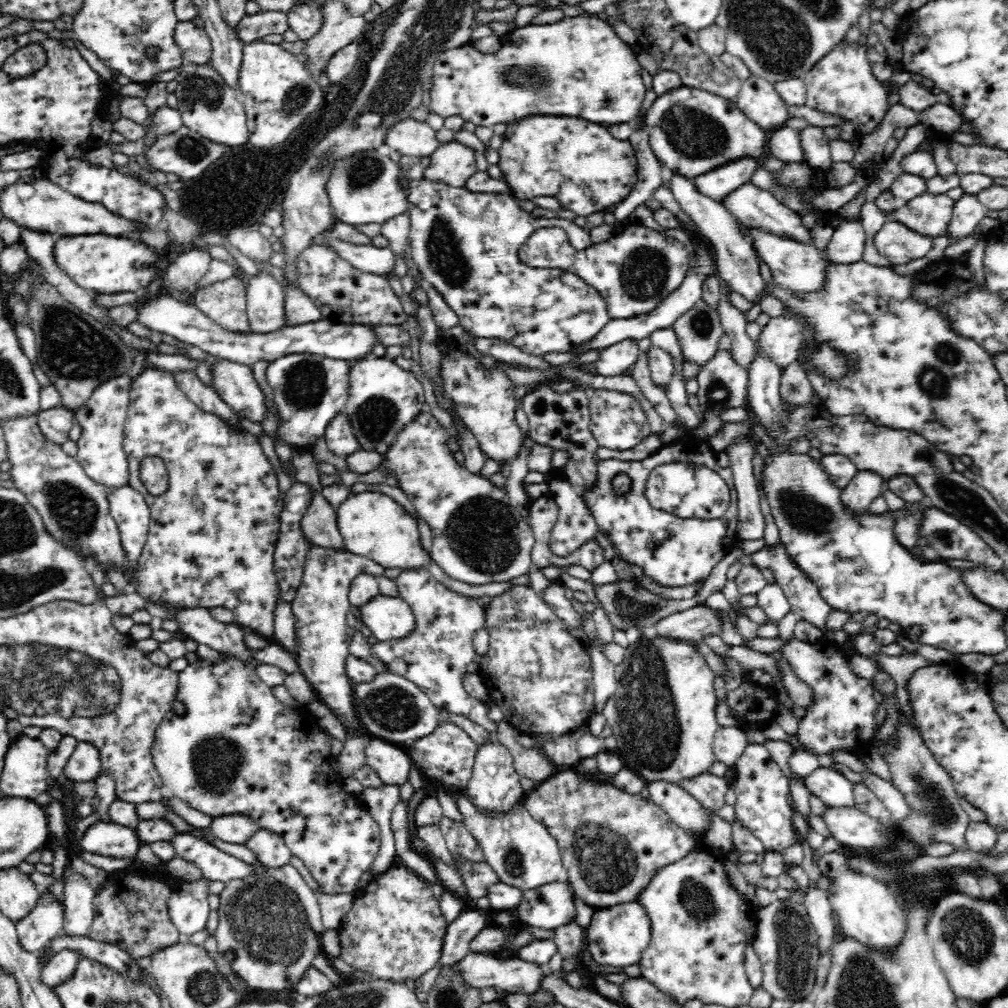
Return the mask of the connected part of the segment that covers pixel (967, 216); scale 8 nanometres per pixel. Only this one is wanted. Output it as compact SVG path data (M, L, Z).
M964 193L953 206L953 220L946 236L962 238L974 235L982 220L987 218L988 211L978 200L978 195Z

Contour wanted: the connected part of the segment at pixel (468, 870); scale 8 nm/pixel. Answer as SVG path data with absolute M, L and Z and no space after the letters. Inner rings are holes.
M466 860L464 864L456 864L456 869L464 877L470 895L477 899L487 897L488 892L490 892L490 886L494 886L494 884L498 884L501 881L492 866L486 861L478 864Z

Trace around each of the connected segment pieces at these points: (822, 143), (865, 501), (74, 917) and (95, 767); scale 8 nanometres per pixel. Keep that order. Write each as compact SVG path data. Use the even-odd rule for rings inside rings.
M808 126L801 131L800 138L805 155L804 162L823 173L829 172L832 164L831 139L825 134L825 130L820 126Z
M858 469L854 478L845 486L844 494L842 494L848 511L859 513L868 509L870 502L882 493L886 486L885 481L878 472Z
M67 868L64 875L69 876L63 886L63 902L65 914L61 936L87 936L90 926L94 922L95 892L90 888L85 878L82 878L71 868Z
M77 742L76 748L62 769L61 780L71 782L75 780L96 779L99 776L99 754L96 747L89 742Z

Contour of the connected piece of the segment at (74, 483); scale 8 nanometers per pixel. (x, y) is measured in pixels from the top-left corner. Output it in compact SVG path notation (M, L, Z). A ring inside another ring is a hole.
M38 412L10 417L2 427L8 450L8 461L13 464L10 470L13 480L17 484L17 488L28 497L30 503L38 510L38 514L42 515L42 520L46 524L46 530L50 531L50 535L54 535L58 541L74 547L87 560L91 559L92 553L96 552L104 566L104 571L106 571L108 564L116 564L126 574L130 569L126 567L119 530L116 521L110 514L109 502L107 501L110 488L92 480L75 457L62 450L61 444L56 444L46 438L40 425L38 425Z

